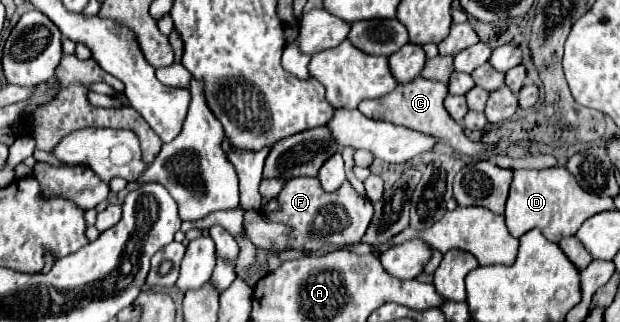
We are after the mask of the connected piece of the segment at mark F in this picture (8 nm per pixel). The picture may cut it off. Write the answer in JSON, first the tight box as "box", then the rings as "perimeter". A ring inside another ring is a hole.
{"box":[264,177,374,253],"perimeter":[[[294,177],[284,183],[276,199],[280,207],[272,213],[264,213],[264,217],[266,221],[286,225],[290,229],[290,245],[302,253],[316,253],[324,245],[348,247],[348,245],[360,243],[374,213],[372,201],[366,197],[360,197],[356,189],[350,185],[350,181],[344,181],[342,189],[336,189],[334,193],[326,193],[318,177]],[[318,215],[324,217],[322,233],[314,231],[314,221]]]}

